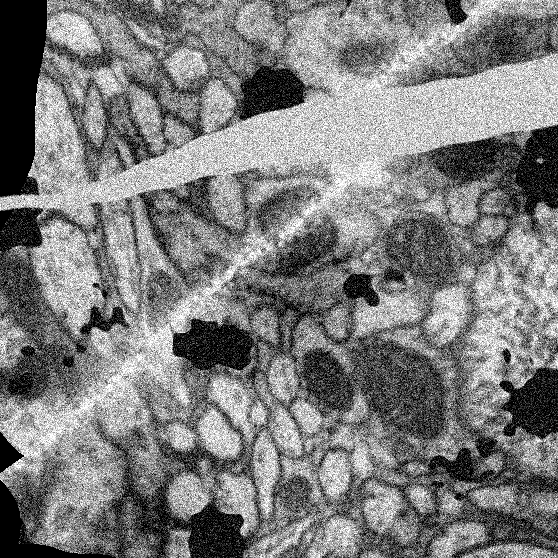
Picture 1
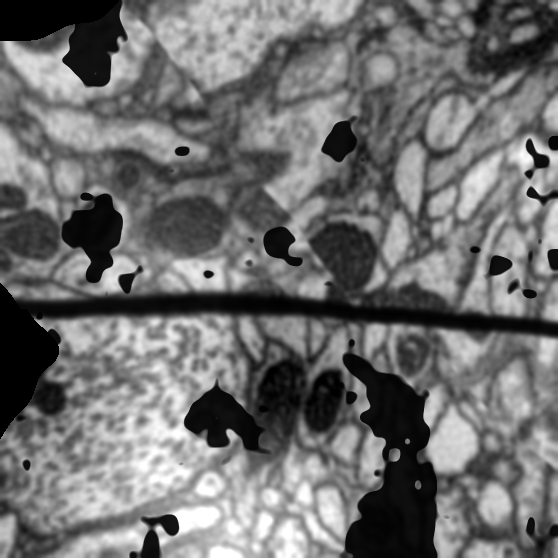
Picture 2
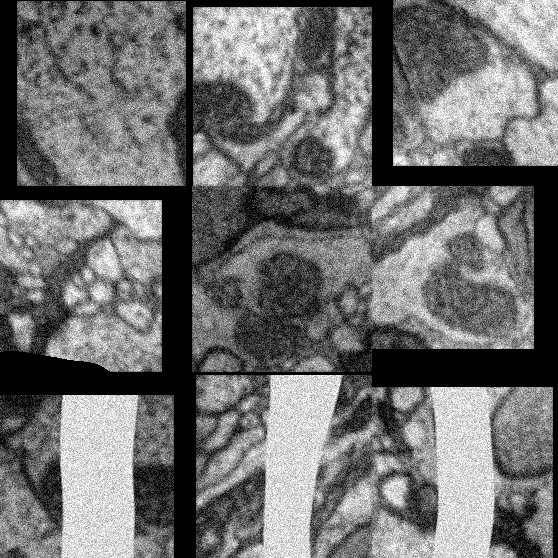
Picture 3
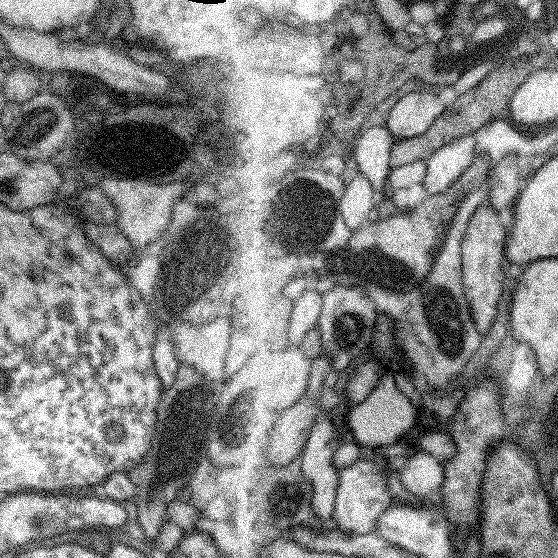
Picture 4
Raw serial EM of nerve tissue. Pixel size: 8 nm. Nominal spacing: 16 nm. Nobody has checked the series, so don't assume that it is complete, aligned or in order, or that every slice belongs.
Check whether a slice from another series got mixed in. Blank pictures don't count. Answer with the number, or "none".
3

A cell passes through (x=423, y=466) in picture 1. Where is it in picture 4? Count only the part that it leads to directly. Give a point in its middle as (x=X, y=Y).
(x=182, y=514)

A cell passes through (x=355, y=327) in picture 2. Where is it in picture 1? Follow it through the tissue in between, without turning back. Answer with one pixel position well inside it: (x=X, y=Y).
(x=287, y=317)

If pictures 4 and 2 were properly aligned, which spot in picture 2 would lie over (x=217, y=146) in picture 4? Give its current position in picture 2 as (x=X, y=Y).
(x=255, y=210)

